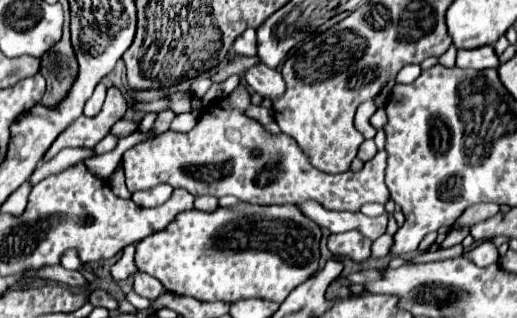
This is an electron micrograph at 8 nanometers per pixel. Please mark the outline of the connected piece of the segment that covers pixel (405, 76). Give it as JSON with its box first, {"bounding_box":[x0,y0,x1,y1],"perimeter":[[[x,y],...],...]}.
{"bounding_box":[395,65,422,84],"perimeter":[[[406,65],[398,73],[395,81],[401,84],[412,83],[417,77],[419,77],[421,71],[422,69],[420,65]]]}

